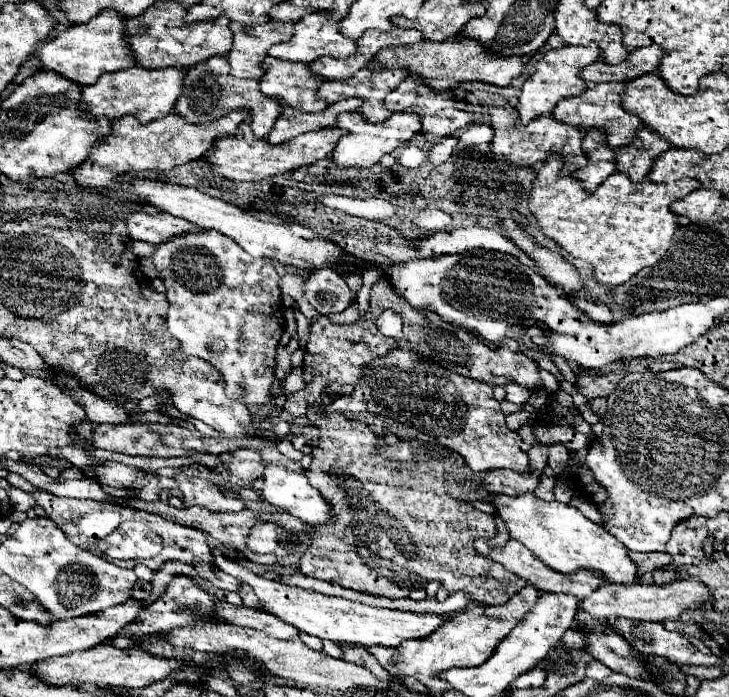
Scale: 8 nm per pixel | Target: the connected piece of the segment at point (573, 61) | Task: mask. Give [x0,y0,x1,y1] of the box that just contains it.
[517,41,601,123]

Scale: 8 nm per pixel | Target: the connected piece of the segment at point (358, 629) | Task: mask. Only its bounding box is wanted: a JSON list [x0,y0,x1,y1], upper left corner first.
[217,555,449,647]

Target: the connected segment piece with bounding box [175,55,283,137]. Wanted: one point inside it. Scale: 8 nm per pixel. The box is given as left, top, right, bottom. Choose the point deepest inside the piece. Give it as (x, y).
(210, 90)

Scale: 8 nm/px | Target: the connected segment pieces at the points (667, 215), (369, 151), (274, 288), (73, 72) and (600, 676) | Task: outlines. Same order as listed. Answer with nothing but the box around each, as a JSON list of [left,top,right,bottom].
[[529,157,679,287],[333,111,421,167],[151,229,285,407],[39,9,135,85],[587,661,613,681]]

